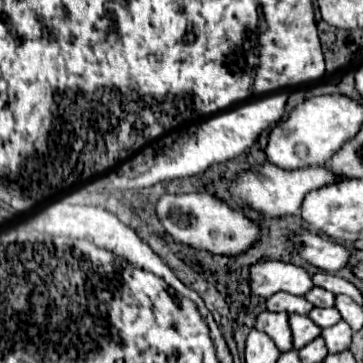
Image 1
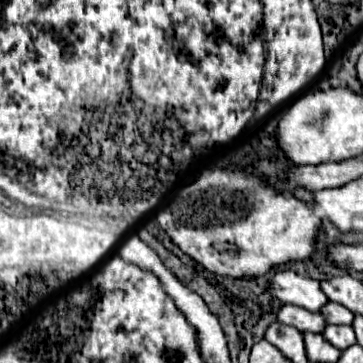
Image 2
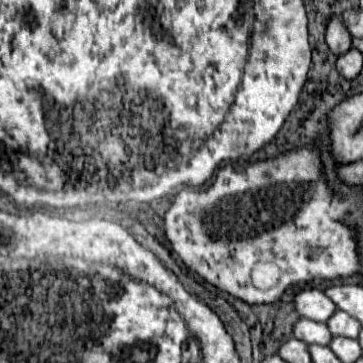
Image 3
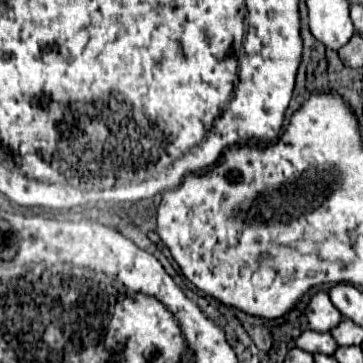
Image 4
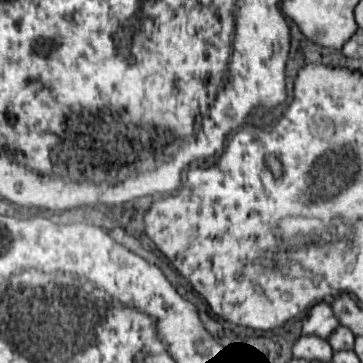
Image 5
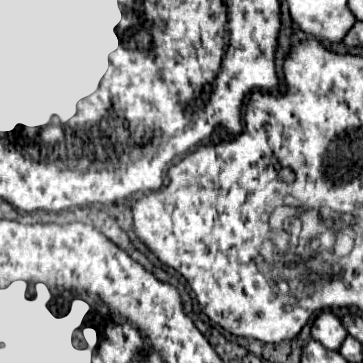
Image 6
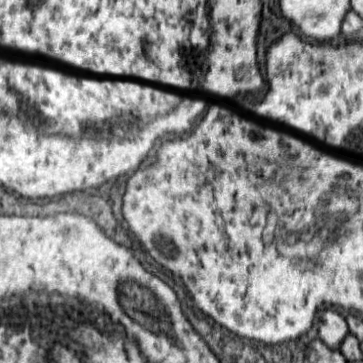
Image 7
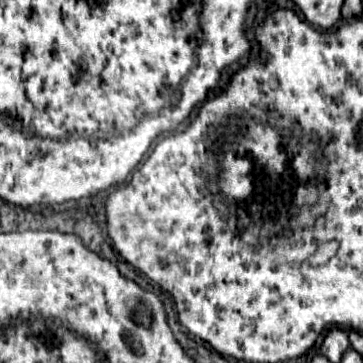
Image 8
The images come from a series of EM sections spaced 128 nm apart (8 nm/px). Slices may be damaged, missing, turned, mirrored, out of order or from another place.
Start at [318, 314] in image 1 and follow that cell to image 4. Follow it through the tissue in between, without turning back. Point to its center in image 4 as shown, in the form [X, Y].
[352, 358]

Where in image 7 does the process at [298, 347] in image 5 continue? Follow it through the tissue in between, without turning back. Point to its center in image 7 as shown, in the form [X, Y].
[319, 359]

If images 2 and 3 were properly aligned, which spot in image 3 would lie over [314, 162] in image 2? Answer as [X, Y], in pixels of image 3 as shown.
[324, 169]

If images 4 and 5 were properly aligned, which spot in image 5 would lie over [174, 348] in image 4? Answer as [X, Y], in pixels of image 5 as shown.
[170, 349]

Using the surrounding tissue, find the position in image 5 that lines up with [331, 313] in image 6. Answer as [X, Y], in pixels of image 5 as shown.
[325, 311]

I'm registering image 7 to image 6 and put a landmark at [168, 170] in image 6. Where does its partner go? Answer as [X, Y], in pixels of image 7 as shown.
[169, 154]

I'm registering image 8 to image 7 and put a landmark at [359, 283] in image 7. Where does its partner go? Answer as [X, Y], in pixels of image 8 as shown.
[359, 296]

